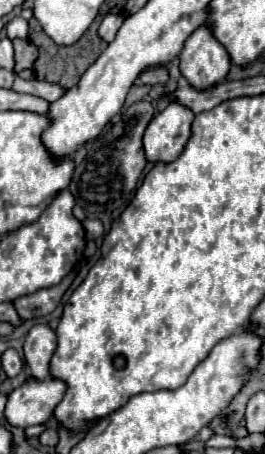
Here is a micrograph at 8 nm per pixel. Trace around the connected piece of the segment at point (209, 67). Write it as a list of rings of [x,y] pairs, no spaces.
[[[200,25],[184,43],[180,71],[190,85],[216,85],[230,71],[230,55],[212,35],[210,25]]]

